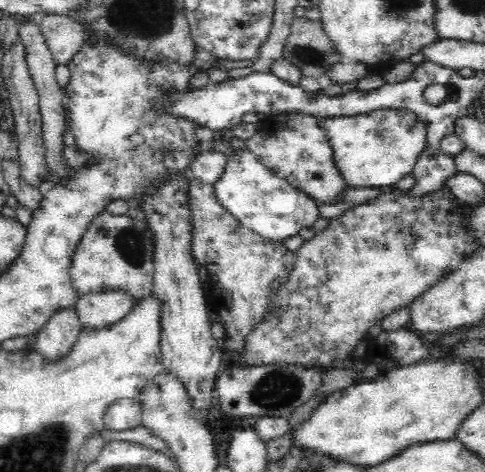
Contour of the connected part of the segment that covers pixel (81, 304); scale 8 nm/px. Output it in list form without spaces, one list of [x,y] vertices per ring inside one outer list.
[[[108,289],[79,296],[73,308],[82,326],[104,328],[132,313],[139,301],[135,295],[122,289]]]

